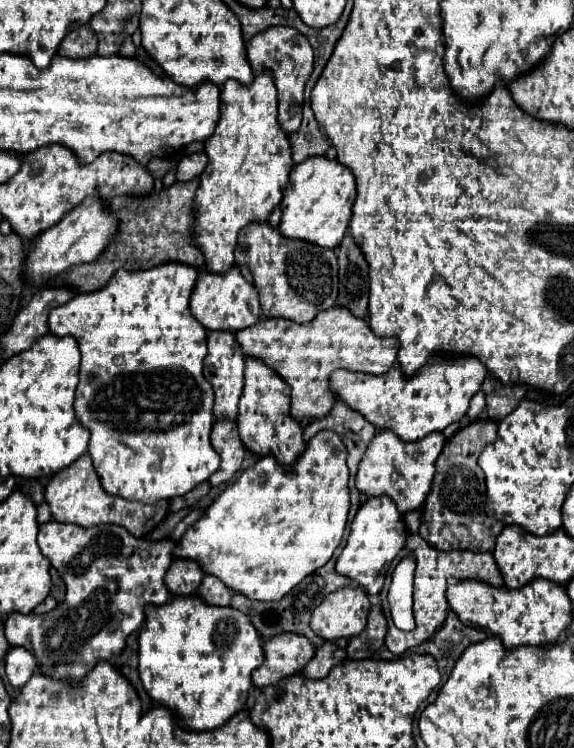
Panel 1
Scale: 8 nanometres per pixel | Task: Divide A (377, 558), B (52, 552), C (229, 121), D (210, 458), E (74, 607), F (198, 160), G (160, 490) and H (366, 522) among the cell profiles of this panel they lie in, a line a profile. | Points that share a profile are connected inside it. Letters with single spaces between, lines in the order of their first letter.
A H
B E
C
D G
F

